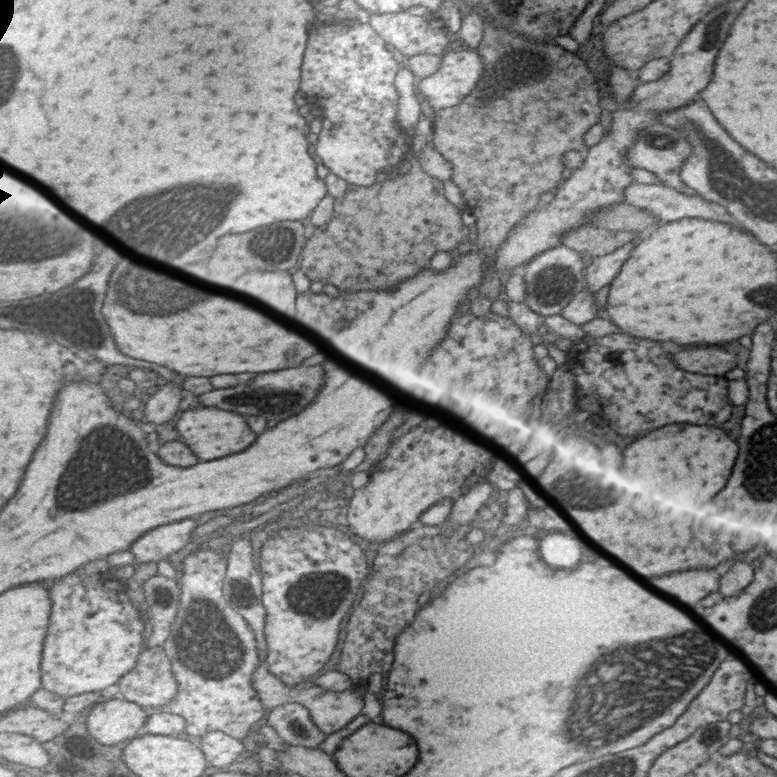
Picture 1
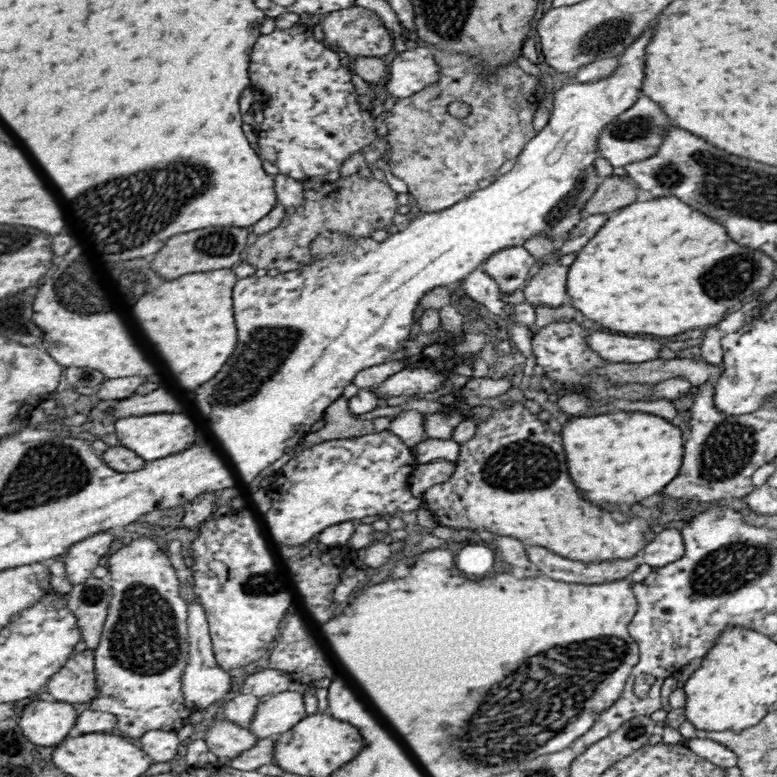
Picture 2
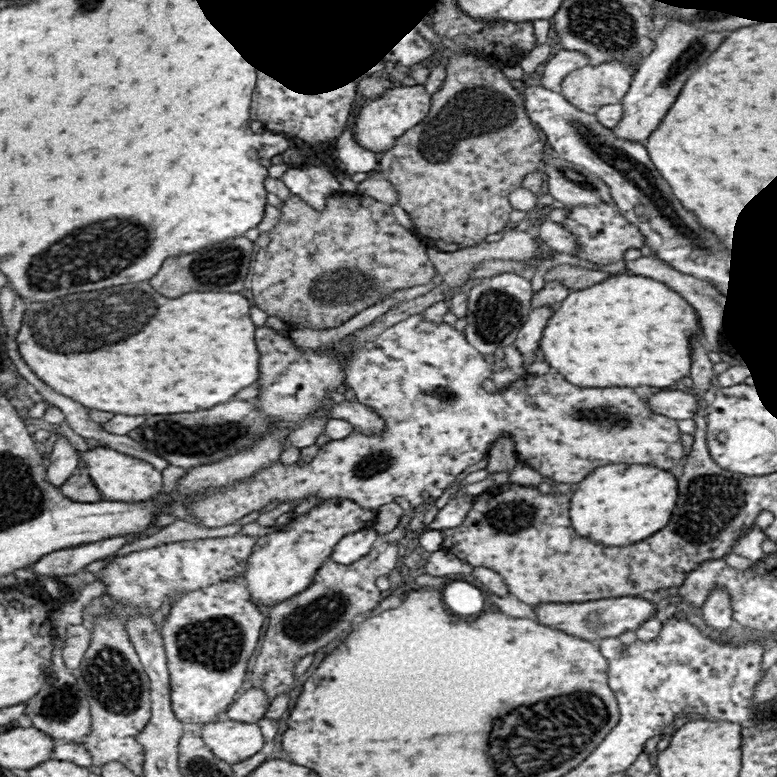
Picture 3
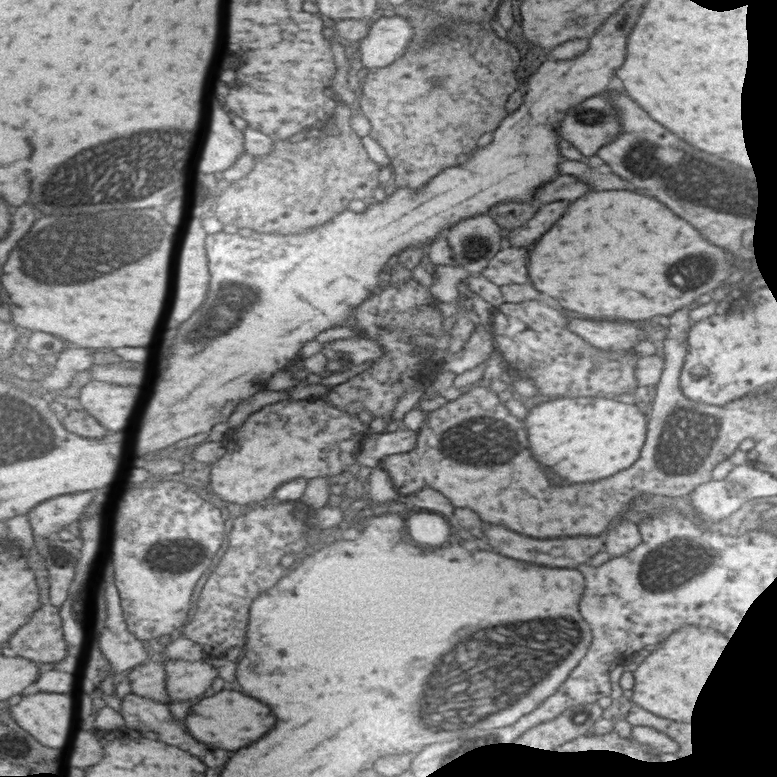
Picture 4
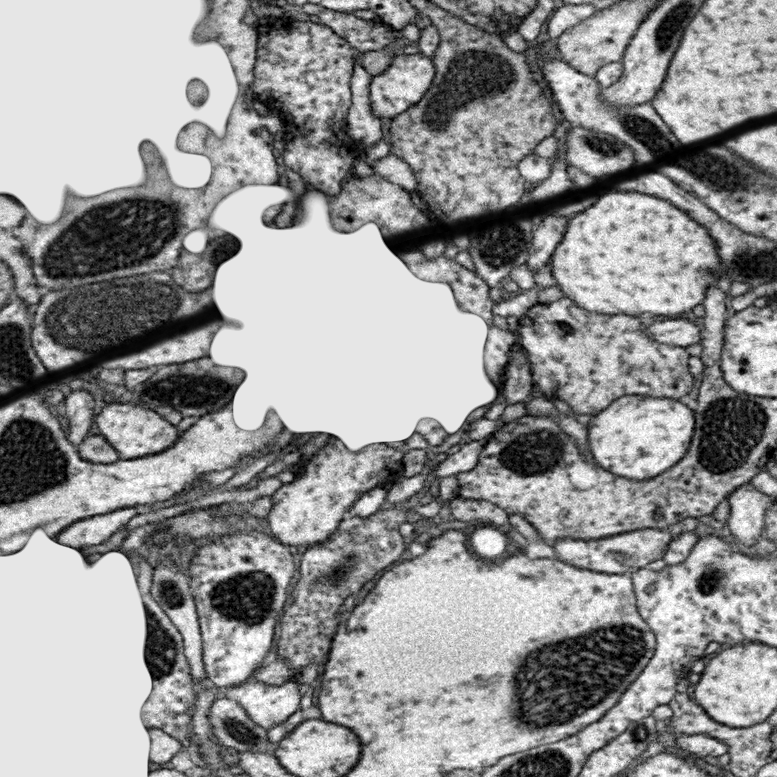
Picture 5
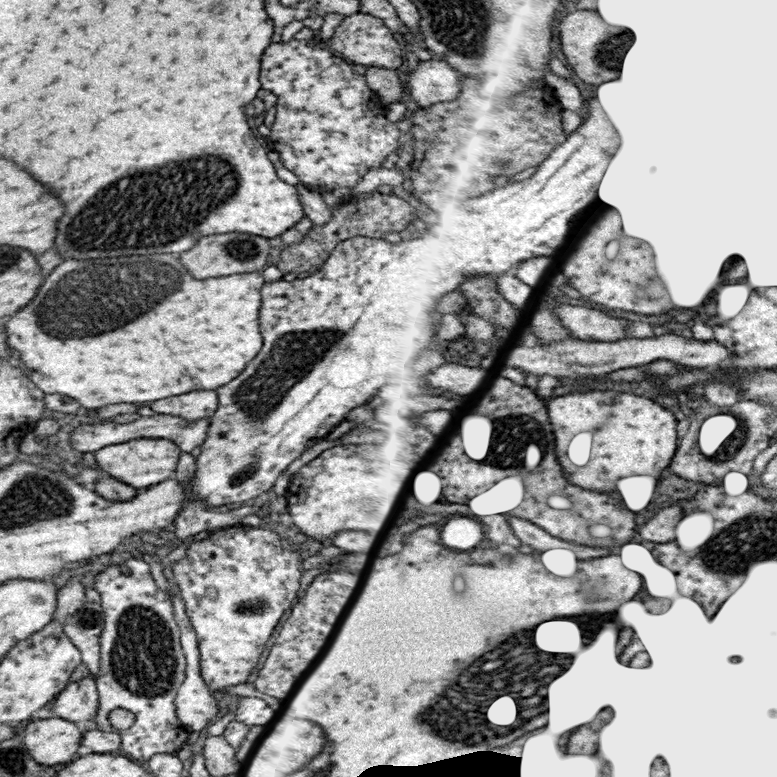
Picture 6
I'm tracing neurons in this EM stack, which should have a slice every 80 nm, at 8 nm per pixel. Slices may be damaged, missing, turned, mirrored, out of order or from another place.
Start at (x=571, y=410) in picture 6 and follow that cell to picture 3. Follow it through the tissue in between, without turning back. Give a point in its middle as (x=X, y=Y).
(x=618, y=505)

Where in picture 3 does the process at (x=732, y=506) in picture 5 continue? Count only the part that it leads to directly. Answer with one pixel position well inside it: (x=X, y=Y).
(x=716, y=614)

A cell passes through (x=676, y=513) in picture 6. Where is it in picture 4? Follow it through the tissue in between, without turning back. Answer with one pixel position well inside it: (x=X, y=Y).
(x=619, y=541)

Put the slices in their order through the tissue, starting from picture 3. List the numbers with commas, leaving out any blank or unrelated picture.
3, 5, 1, 4, 2, 6

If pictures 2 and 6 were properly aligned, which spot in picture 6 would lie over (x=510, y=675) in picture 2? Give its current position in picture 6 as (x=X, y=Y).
(x=499, y=647)

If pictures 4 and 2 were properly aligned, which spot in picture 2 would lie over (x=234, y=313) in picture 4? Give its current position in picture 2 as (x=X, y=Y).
(x=268, y=360)

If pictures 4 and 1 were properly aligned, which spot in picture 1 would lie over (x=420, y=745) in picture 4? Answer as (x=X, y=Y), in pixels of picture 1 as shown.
(x=555, y=771)

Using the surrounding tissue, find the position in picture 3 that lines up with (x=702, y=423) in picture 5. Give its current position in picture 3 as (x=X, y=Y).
(x=681, y=497)

